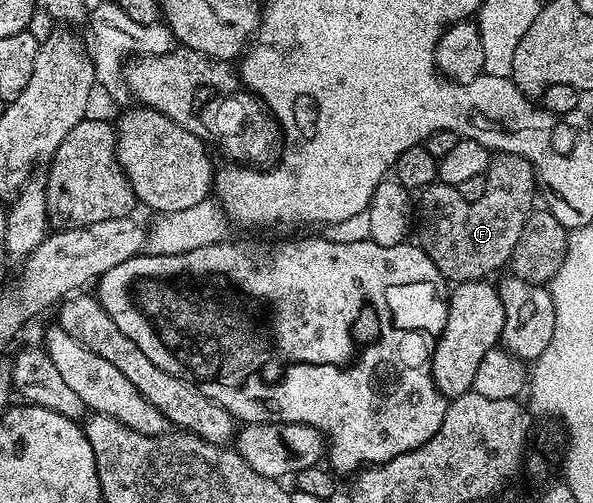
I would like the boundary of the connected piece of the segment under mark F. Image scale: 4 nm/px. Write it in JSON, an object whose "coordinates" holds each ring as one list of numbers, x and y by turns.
{"coordinates":[[512,151,496,154,487,164,485,193,478,201,465,202,450,183,433,182,417,195,418,246,452,284,487,279,511,262,511,254,525,229,535,203,537,178,534,165]]}

